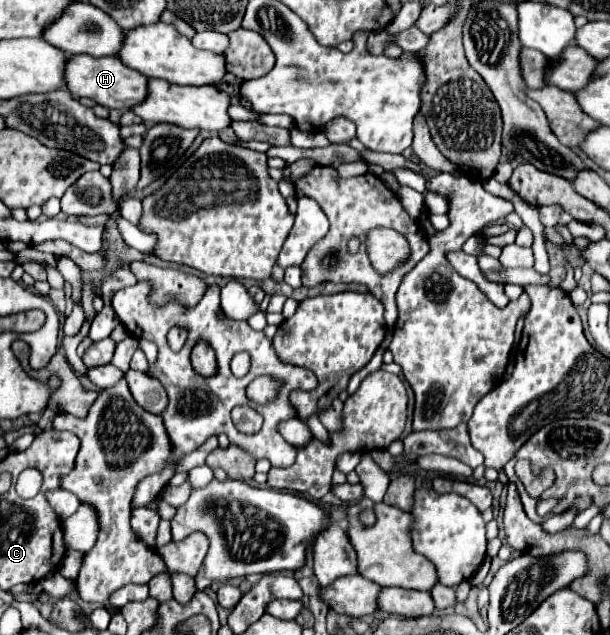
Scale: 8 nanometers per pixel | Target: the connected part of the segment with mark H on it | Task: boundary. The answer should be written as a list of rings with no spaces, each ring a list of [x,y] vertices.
[[[72,55],[66,65],[66,87],[74,97],[90,97],[108,109],[132,109],[146,101],[148,77],[124,65],[118,57],[86,57]]]

